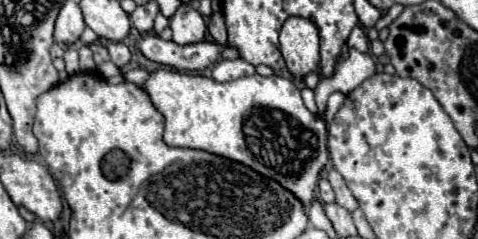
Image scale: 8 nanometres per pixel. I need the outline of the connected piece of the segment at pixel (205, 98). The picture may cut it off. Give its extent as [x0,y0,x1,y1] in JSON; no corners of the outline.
[144,69,328,209]

